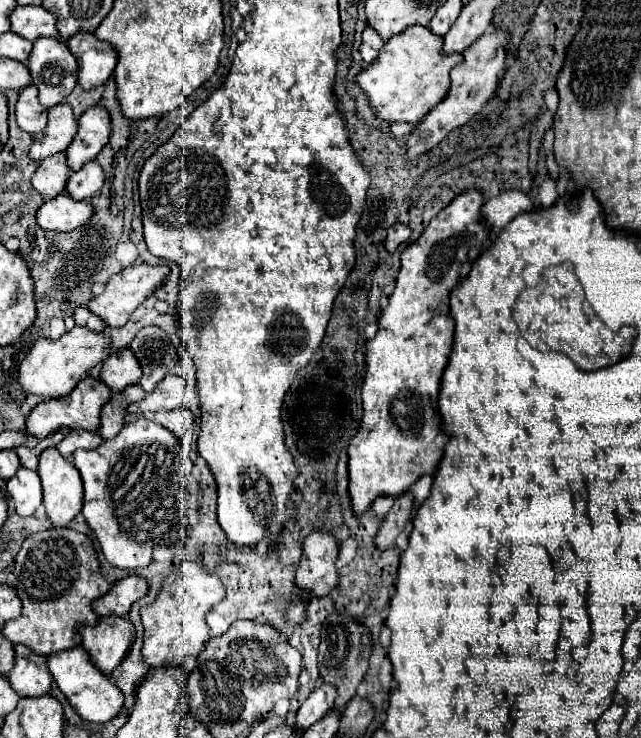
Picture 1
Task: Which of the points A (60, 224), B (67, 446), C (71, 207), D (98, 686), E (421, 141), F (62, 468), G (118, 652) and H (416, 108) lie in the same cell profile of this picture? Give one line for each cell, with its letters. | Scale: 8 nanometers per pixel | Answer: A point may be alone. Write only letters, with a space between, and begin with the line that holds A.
A C
B
D
E
F
G
H

